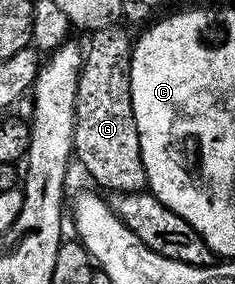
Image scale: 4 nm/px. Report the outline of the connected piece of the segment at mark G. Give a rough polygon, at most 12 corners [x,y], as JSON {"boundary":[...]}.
{"boundary":[[133,37],[90,38],[75,157],[111,193],[148,188],[131,106]]}

